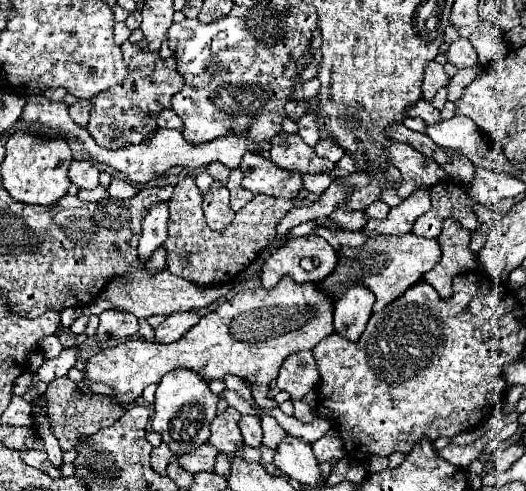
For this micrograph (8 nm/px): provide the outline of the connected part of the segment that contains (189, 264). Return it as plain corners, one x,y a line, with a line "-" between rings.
184,178
182,182
178,182
174,196
168,204
168,238
162,244
162,248
166,250
166,268
176,276
194,282
196,286
218,286
234,282
234,278
238,278
238,274
242,274
250,266
250,262
258,258
262,248
274,238
276,226
288,210
296,206
306,206
310,202
254,196
240,212
236,212
236,218
224,232
214,232
208,228
194,178

